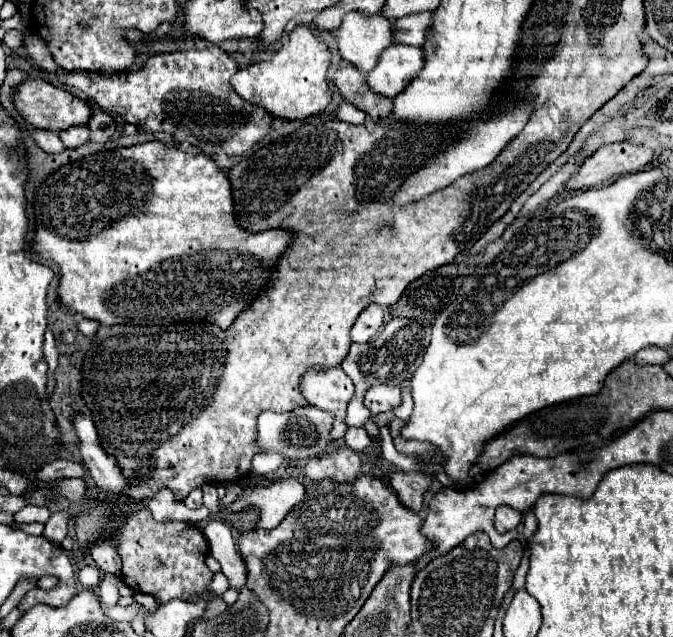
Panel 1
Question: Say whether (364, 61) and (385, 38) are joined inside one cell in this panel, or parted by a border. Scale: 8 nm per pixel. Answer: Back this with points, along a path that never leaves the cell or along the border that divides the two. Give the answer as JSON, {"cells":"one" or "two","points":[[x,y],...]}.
{"cells":"one","points":[[371,48]]}

